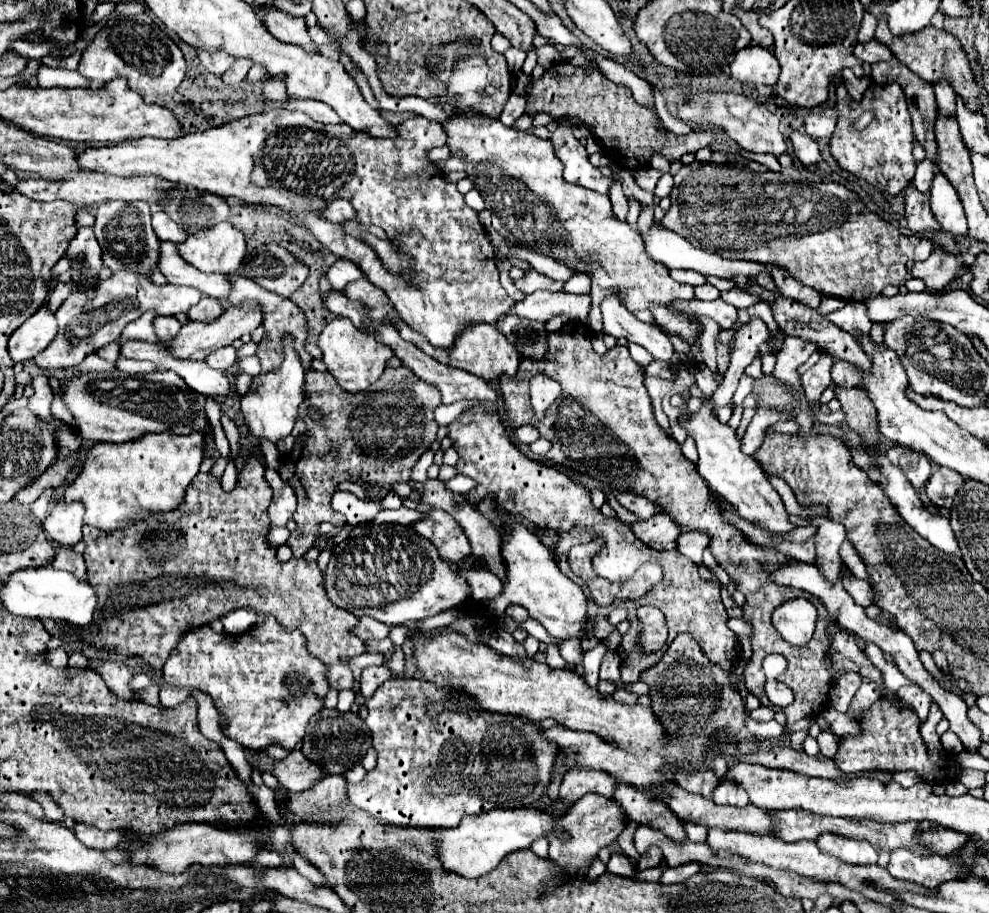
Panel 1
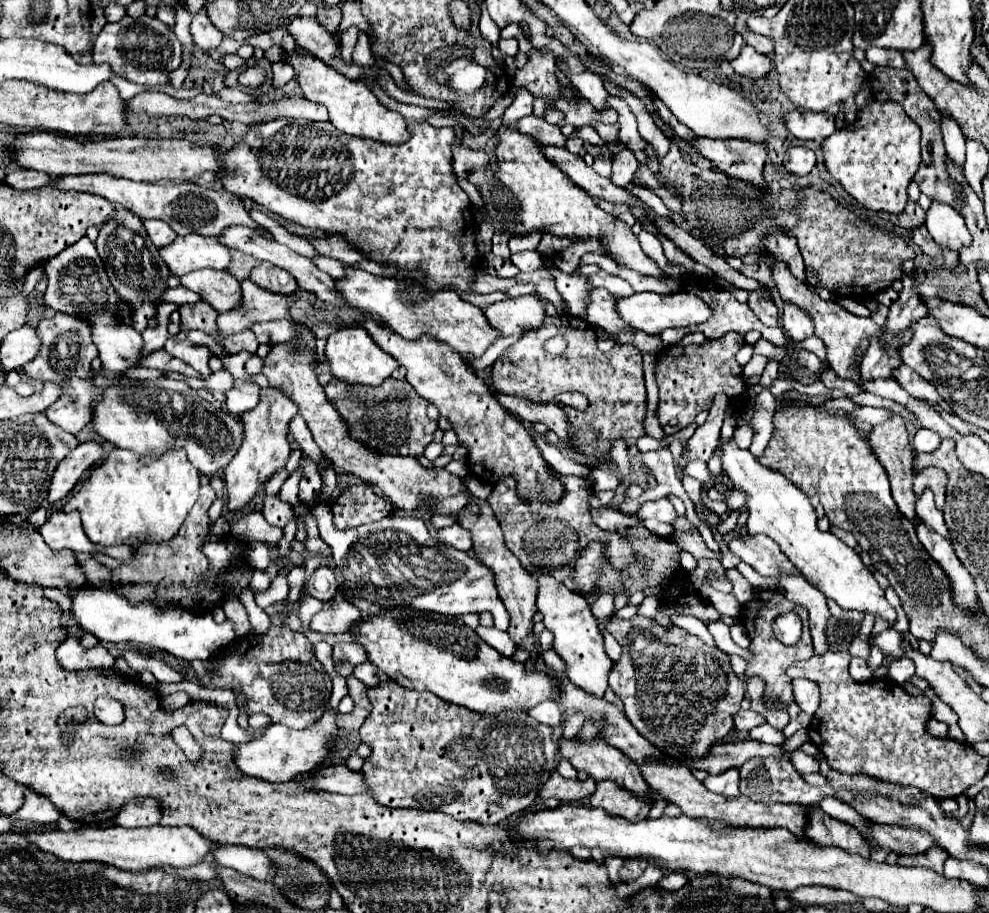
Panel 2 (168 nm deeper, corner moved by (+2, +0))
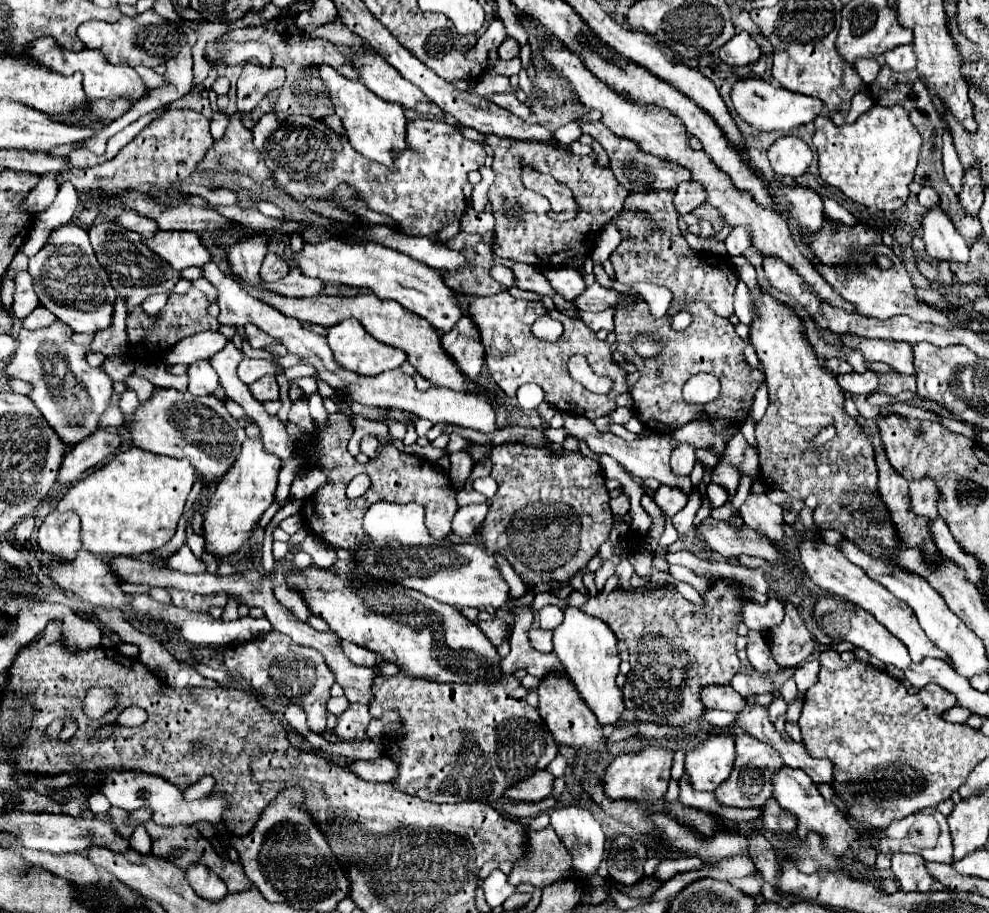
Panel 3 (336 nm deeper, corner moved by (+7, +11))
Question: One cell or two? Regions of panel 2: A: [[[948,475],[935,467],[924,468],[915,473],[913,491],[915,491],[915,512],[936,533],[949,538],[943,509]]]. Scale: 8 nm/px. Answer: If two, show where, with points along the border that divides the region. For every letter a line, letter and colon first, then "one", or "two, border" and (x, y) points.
A: two, border (916, 494), (928, 487), (933, 494), (934, 503), (942, 511)

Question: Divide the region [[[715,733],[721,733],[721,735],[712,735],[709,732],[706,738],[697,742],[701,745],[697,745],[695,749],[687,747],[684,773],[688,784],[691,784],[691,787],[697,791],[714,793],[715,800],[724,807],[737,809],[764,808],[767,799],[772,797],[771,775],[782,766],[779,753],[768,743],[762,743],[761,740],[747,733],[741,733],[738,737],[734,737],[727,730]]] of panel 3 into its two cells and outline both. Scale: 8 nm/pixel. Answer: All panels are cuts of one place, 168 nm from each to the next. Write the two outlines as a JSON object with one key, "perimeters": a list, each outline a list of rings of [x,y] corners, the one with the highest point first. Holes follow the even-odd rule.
{"perimeters":[[[[721,730],[715,733],[721,733],[721,735],[712,735],[712,733],[709,732],[706,738],[697,742],[701,745],[697,745],[695,749],[690,749],[689,747],[686,749],[684,773],[686,774],[688,784],[691,784],[691,787],[697,791],[715,791],[716,787],[718,787],[720,783],[723,783],[733,772],[734,761],[736,761],[736,737],[728,733],[727,730]]],[[[741,733],[736,737],[736,761],[731,775],[716,787],[715,800],[724,807],[737,809],[764,808],[767,799],[772,797],[771,775],[782,766],[779,753],[768,743]]]]}

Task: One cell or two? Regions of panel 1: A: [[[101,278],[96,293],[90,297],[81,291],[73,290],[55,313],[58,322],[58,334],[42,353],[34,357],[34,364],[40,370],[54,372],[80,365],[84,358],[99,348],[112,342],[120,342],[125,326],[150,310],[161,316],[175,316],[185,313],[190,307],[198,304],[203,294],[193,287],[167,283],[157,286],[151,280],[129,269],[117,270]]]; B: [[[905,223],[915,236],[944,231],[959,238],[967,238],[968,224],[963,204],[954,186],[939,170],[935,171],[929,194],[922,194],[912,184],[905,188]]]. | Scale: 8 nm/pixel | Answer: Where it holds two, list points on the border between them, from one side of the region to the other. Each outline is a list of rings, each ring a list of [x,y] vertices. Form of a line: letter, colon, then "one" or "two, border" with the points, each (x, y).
A: one
B: two, border (929, 194), (929, 208), (941, 230)

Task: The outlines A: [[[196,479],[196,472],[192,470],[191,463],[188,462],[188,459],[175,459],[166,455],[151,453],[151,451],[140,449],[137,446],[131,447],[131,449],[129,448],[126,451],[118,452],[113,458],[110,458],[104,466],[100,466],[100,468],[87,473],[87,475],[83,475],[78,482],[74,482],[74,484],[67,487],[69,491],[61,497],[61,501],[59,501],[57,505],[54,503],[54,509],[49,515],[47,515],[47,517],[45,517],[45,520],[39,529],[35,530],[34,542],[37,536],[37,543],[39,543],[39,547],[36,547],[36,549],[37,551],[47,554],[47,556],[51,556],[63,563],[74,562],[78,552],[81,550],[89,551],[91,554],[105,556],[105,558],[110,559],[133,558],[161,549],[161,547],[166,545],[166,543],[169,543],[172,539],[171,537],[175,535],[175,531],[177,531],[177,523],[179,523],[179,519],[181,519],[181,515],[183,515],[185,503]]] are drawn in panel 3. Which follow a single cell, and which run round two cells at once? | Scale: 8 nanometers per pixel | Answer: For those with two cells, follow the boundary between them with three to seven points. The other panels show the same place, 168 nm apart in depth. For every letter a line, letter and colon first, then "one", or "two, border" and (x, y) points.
A: two, border (54, 507), (60, 512), (72, 511), (78, 517), (80, 524), (79, 539), (82, 549)

